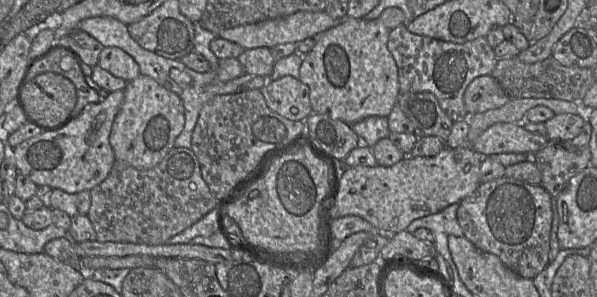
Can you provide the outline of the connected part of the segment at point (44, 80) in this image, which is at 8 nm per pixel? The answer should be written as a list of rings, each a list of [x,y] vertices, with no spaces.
[[[54,72],[39,74],[25,82],[20,97],[27,114],[42,125],[68,120],[77,100],[74,84]]]

